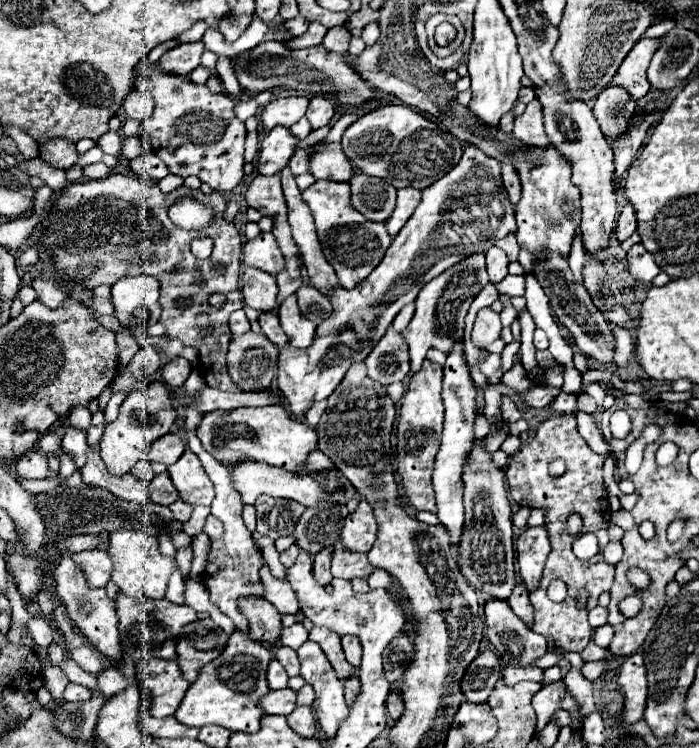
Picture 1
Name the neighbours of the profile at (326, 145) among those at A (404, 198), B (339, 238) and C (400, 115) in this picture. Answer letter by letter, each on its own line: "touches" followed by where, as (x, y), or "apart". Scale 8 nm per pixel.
A: apart
B: touches (332, 179)
C: touches (345, 130)

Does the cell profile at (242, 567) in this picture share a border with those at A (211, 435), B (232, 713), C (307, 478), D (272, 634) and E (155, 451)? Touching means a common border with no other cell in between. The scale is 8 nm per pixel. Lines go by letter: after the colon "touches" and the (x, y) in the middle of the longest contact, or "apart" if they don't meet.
A: touches (204, 447)
B: touches (242, 632)
C: touches (233, 485)
D: touches (244, 613)
E: touches (185, 441)

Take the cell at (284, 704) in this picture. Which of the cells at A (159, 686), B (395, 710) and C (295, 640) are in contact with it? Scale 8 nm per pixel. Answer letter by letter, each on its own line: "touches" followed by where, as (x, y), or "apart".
A: apart
B: apart
C: apart

